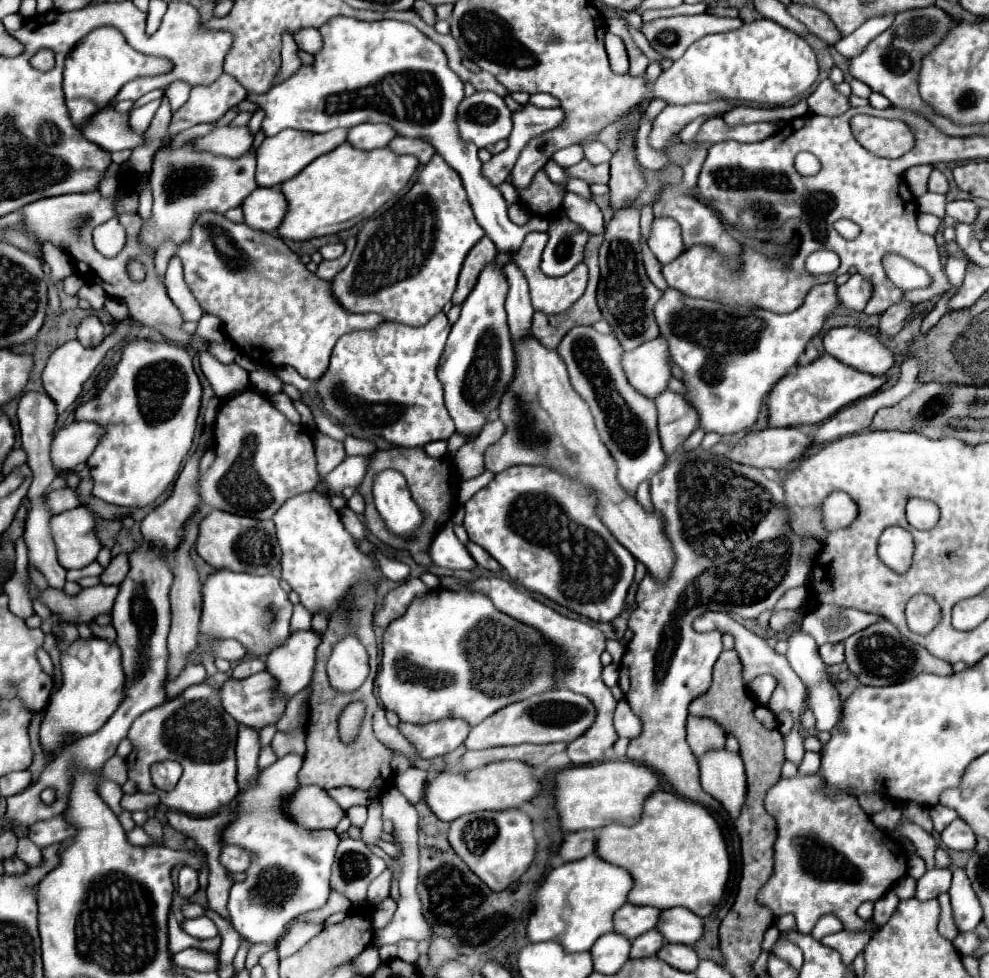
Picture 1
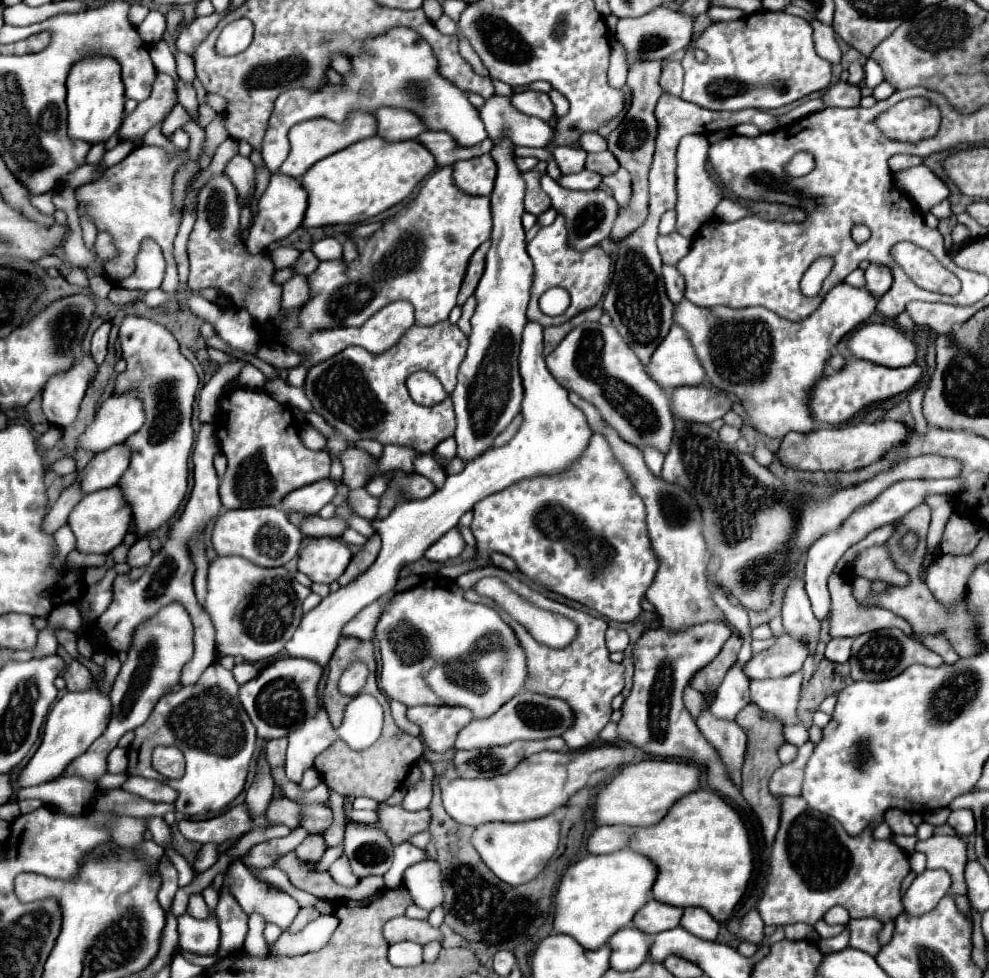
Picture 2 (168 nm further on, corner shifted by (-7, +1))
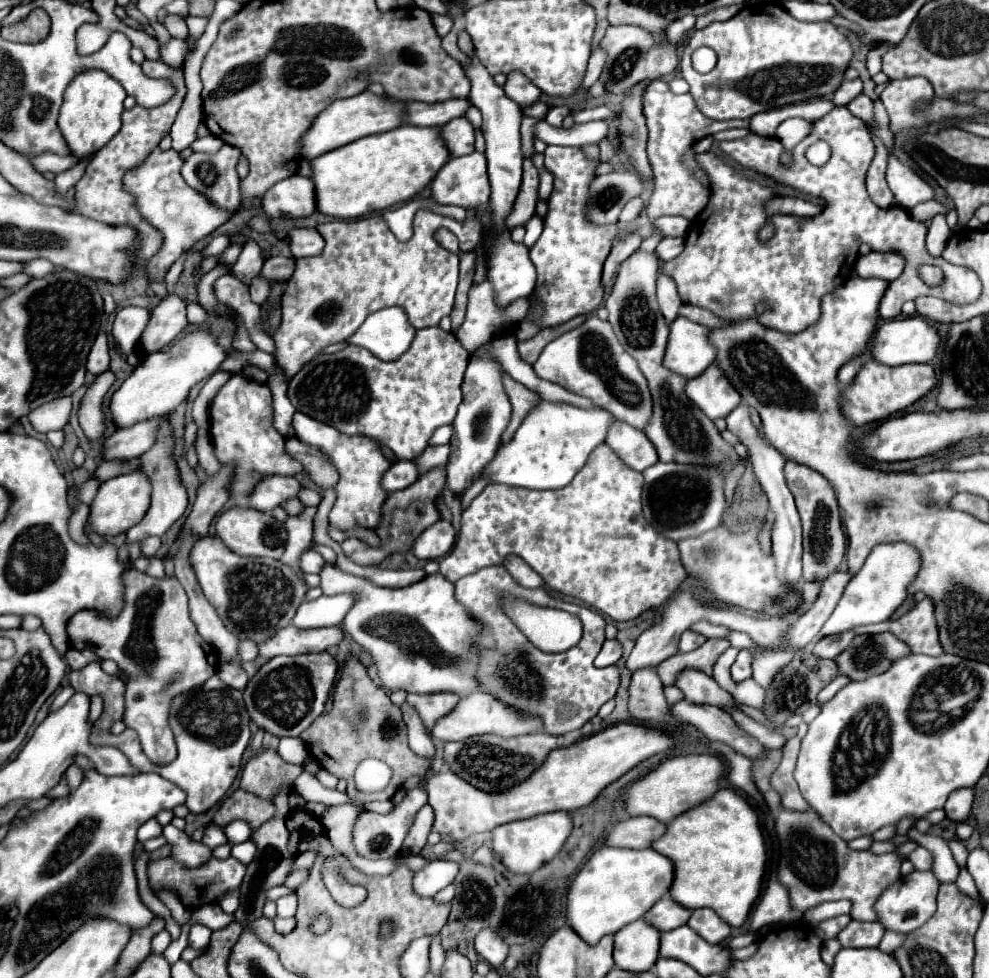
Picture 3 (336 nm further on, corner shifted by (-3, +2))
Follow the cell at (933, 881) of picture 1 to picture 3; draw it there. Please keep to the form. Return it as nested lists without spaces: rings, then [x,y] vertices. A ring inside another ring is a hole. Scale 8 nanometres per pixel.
[[[913,871],[905,877],[901,877],[897,883],[887,887],[887,891],[879,897],[875,903],[875,911],[879,915],[879,923],[885,929],[897,931],[897,933],[911,933],[913,929],[921,927],[933,913],[935,913],[935,897],[939,889],[939,879],[935,879],[933,871]]]

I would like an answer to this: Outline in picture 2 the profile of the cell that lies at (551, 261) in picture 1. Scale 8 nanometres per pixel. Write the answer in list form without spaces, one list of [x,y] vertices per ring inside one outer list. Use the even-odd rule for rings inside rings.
[[[543,174],[541,188],[551,196],[553,208],[565,216],[567,230],[569,230],[569,244],[573,248],[583,250],[583,248],[595,246],[601,240],[609,238],[613,222],[619,214],[619,204],[615,202],[615,198],[609,192],[599,190],[599,188],[595,188],[595,190],[567,190],[567,188],[561,188],[549,174]]]

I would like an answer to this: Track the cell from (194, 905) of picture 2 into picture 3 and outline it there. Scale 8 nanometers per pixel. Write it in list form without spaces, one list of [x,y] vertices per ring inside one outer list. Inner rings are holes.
[[[193,923],[191,931],[189,931],[189,945],[195,949],[203,949],[209,945],[209,937],[211,937],[211,929],[201,925],[201,923]]]

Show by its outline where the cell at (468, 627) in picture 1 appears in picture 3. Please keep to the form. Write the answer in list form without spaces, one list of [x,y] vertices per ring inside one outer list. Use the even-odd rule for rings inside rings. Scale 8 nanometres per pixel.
[[[325,565],[321,571],[321,589],[323,595],[337,595],[337,593],[355,593],[357,603],[347,613],[343,627],[345,631],[369,651],[373,663],[377,665],[377,673],[381,685],[389,691],[405,691],[405,693],[457,693],[469,695],[475,691],[483,691],[479,687],[477,671],[479,671],[479,645],[477,639],[485,631],[485,625],[461,603],[455,599],[455,585],[447,581],[441,573],[427,575],[419,583],[413,583],[403,589],[385,589],[373,585],[365,577],[355,577],[343,573],[339,567]]]

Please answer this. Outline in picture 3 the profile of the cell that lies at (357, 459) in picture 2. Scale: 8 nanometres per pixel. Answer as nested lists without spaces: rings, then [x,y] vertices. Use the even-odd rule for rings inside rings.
[[[291,437],[287,439],[287,453],[299,459],[305,471],[309,473],[309,477],[323,489],[333,487],[339,481],[339,473],[335,471],[335,465],[317,447],[307,447],[305,443],[299,443],[299,439]]]

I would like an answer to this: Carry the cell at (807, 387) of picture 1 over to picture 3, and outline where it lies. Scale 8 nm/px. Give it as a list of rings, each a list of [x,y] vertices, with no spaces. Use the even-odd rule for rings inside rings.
[[[867,361],[855,375],[853,383],[841,391],[841,411],[853,425],[867,425],[913,405],[933,389],[935,381],[935,371],[927,363],[887,367],[877,361]]]

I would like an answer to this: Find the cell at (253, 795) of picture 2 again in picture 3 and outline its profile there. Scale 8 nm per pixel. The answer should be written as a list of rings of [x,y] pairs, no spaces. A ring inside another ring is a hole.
[[[239,819],[239,821],[233,821],[225,827],[225,835],[227,835],[231,845],[237,845],[237,843],[243,843],[251,837],[251,827],[249,827],[247,821]]]

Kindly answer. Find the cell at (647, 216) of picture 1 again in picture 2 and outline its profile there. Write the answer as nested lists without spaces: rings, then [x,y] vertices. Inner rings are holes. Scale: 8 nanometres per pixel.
[[[671,234],[671,236],[659,236],[657,238],[657,246],[663,258],[663,264],[677,264],[683,256],[689,254],[691,248],[691,240],[687,238],[679,238],[679,234]]]

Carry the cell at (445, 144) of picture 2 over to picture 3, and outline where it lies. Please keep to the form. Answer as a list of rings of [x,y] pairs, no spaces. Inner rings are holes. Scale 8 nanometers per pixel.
[[[465,117],[451,119],[443,127],[439,127],[439,137],[443,139],[451,157],[469,155],[475,151],[475,131]]]

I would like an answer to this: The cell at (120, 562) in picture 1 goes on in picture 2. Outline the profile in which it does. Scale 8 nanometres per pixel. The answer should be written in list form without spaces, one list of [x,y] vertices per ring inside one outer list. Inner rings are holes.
[[[141,538],[135,542],[135,546],[129,550],[129,556],[127,556],[127,564],[131,568],[137,568],[137,566],[147,566],[153,558],[153,550],[149,546],[149,538]]]

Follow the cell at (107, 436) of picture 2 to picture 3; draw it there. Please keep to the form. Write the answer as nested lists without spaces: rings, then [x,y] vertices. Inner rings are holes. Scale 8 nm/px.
[[[205,329],[189,331],[171,347],[145,355],[143,361],[135,367],[135,371],[121,383],[121,387],[111,397],[109,411],[113,425],[117,429],[123,429],[131,427],[131,423],[139,423],[141,419],[153,419],[157,415],[161,417],[171,413],[189,395],[191,387],[197,381],[217,371],[225,357],[227,351],[221,345],[217,345],[211,331]]]

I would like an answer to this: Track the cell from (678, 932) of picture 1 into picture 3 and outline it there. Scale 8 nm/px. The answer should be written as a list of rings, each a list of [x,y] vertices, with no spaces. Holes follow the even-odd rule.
[[[695,909],[691,913],[691,919],[687,921],[687,925],[693,931],[697,931],[703,939],[707,939],[709,943],[721,943],[731,933],[731,927],[727,927],[727,933],[725,933],[725,925],[727,923],[723,923],[715,915],[715,911],[711,911],[711,909]]]

